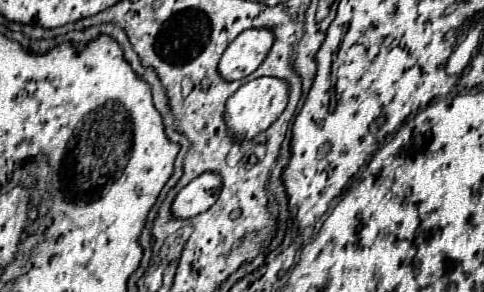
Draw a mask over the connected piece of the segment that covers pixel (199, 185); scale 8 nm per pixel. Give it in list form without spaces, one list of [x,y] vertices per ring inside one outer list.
[[[204,173],[190,181],[172,201],[172,215],[176,219],[192,219],[214,205],[220,195],[222,181],[216,173]]]

